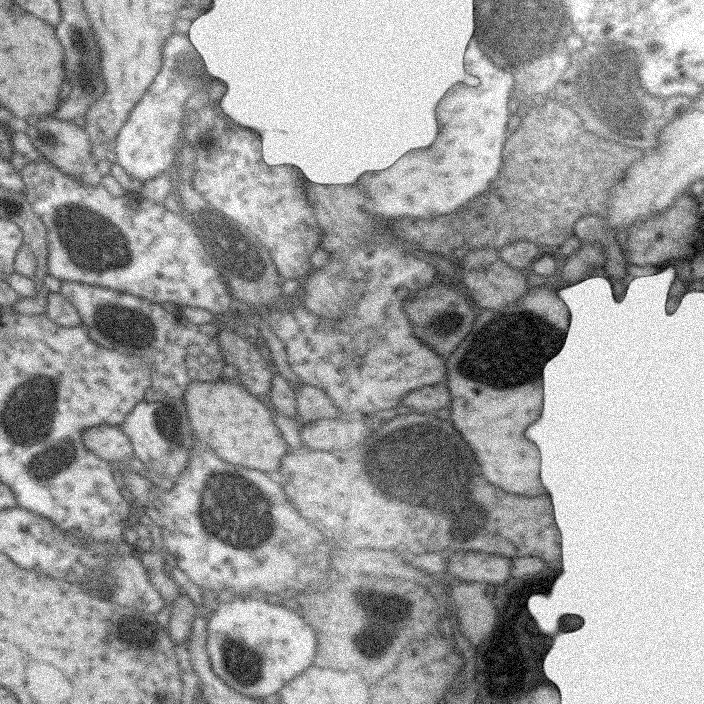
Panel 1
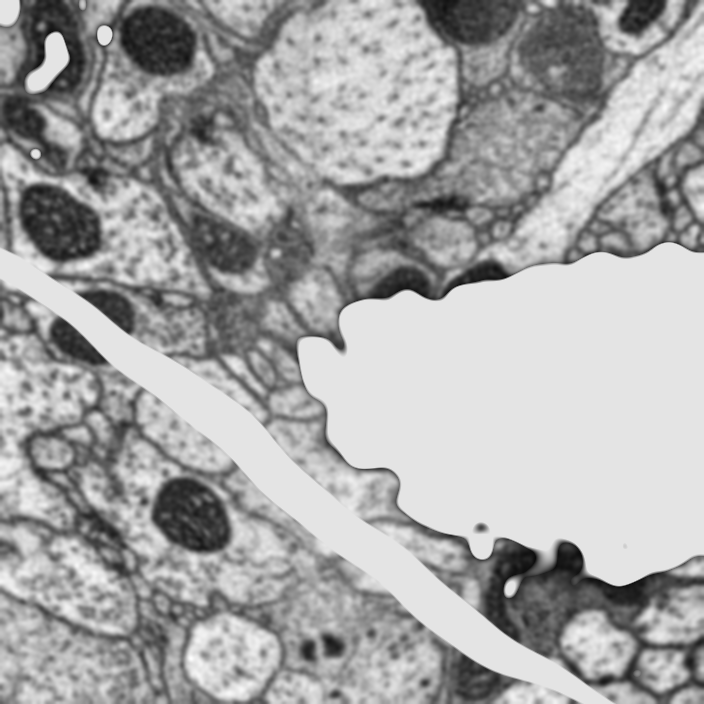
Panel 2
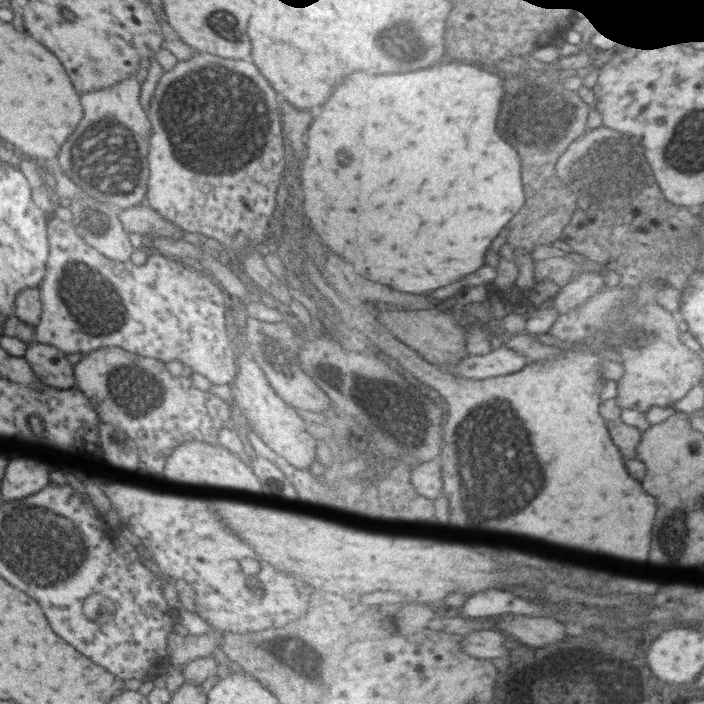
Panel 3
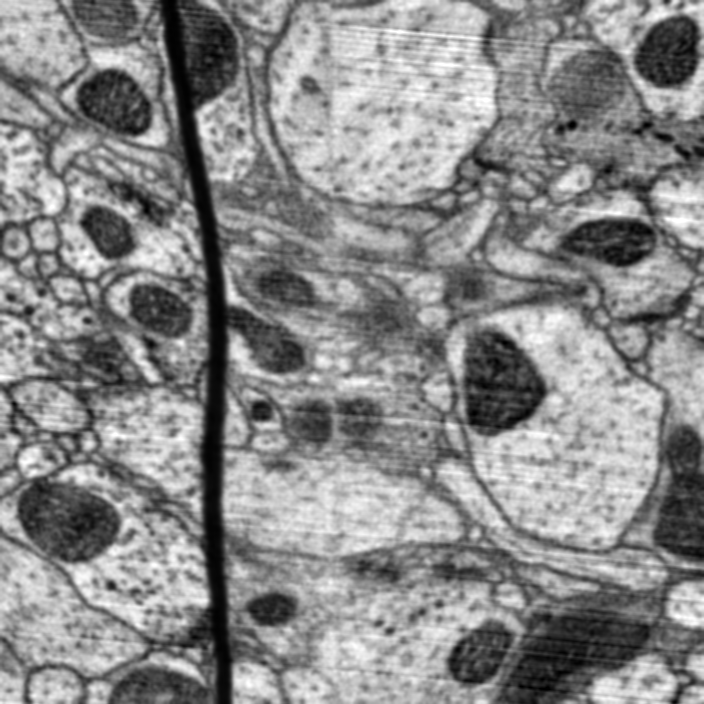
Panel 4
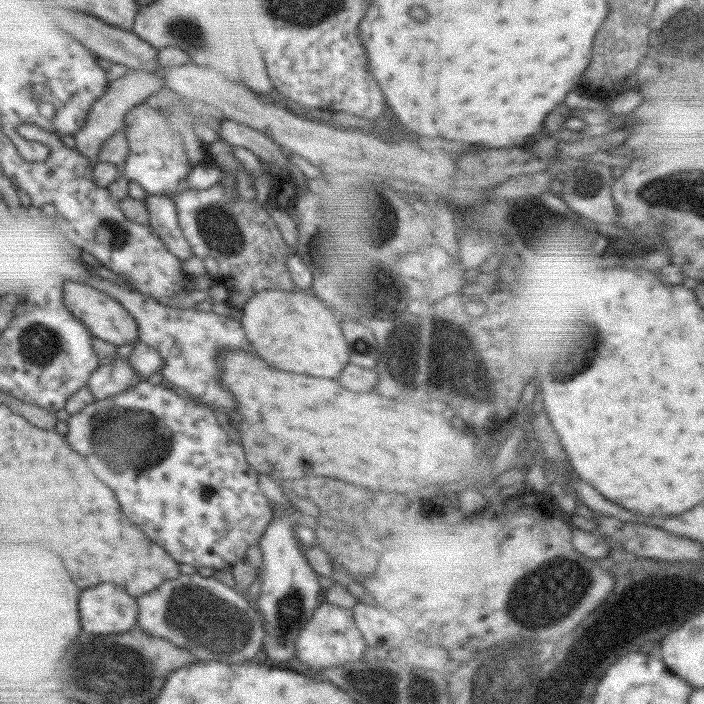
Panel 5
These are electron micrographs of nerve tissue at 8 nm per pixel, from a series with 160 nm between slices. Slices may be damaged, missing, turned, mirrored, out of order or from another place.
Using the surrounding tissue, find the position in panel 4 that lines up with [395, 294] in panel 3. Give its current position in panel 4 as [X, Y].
[377, 212]

